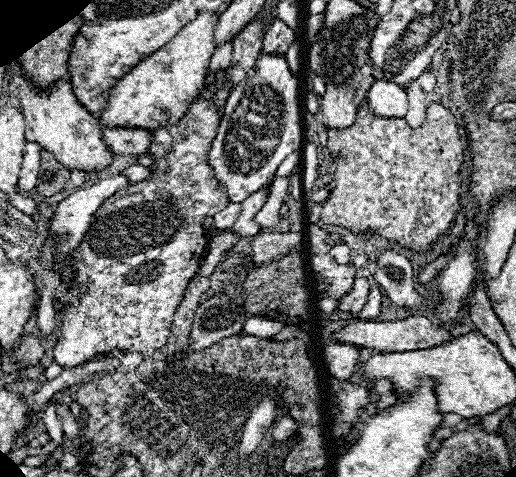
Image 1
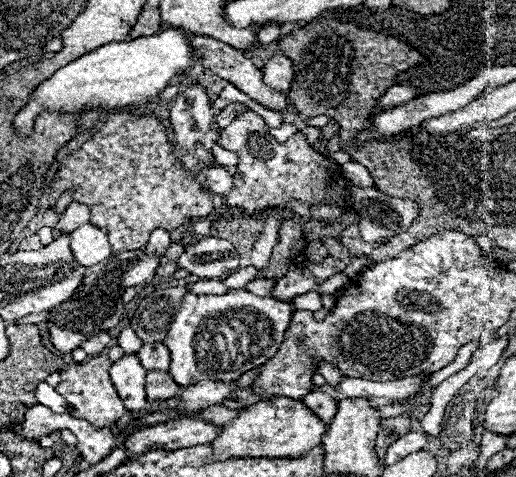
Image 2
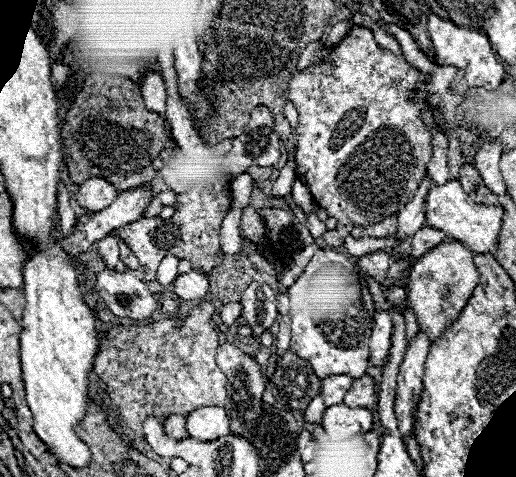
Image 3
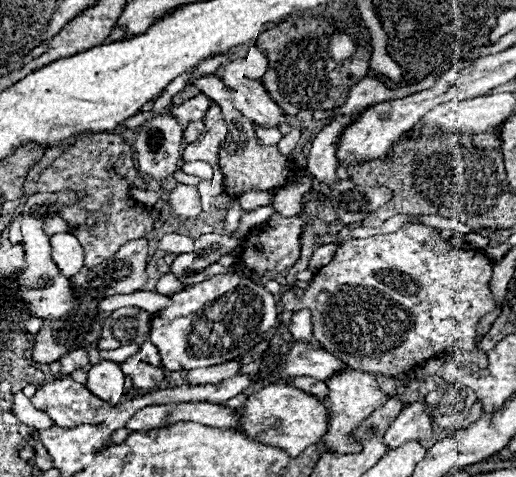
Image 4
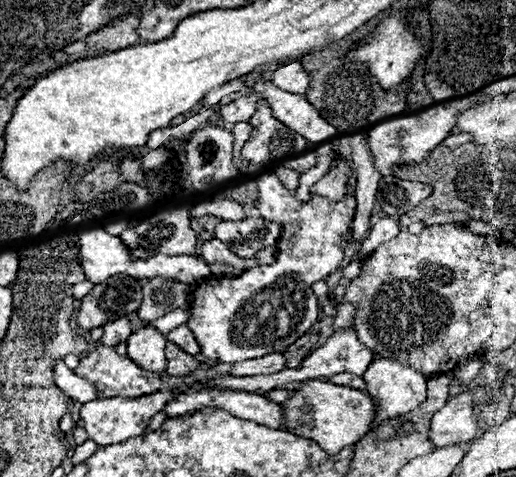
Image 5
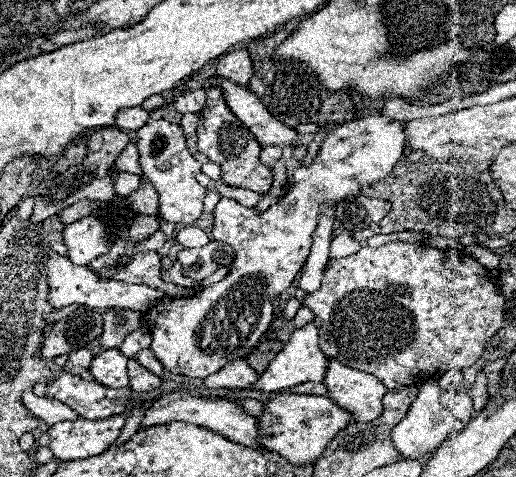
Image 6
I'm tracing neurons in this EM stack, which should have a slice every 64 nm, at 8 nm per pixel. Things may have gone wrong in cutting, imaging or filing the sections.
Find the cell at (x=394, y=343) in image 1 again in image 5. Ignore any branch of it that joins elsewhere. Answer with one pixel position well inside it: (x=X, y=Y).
(x=292, y=109)

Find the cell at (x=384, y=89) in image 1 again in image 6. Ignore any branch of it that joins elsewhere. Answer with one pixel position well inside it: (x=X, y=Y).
(x=87, y=239)

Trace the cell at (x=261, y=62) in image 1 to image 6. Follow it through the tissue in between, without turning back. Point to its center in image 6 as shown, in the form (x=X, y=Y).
(x=195, y=336)

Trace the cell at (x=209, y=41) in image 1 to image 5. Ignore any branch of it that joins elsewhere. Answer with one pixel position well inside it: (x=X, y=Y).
(x=336, y=416)

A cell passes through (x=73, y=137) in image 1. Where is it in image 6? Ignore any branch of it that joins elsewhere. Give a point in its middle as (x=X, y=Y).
(x=360, y=393)

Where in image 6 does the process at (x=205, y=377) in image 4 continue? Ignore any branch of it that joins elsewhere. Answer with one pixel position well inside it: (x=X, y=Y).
(x=237, y=374)

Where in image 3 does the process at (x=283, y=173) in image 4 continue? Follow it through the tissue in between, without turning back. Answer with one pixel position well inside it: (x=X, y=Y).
(x=194, y=233)

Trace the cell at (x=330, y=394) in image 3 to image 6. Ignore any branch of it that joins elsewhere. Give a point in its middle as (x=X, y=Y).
(x=148, y=360)

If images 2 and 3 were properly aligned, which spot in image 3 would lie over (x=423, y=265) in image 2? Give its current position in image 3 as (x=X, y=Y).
(x=312, y=118)

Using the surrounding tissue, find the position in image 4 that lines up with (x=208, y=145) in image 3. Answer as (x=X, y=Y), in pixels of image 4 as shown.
(x=334, y=154)

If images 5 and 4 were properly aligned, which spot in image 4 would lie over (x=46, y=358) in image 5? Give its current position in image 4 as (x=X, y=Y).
(x=7, y=392)

